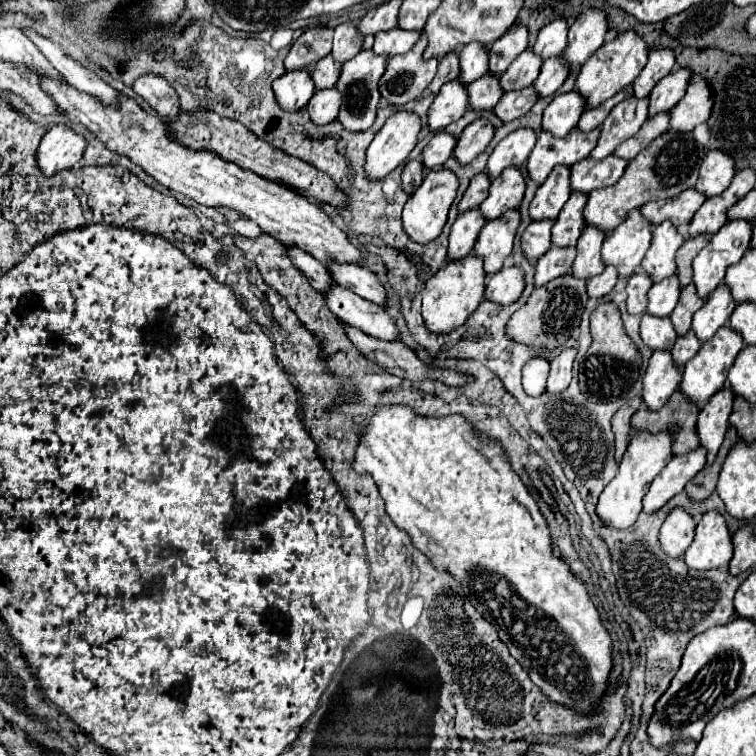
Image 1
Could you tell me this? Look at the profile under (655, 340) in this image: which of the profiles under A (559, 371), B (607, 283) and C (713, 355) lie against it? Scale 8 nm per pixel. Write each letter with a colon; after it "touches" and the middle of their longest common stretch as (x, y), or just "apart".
A: apart
B: apart
C: apart

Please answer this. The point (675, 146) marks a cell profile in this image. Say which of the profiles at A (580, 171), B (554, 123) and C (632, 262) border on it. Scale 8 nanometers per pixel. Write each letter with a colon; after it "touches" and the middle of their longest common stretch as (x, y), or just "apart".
A: touches (612, 184)
B: apart
C: touches (623, 221)

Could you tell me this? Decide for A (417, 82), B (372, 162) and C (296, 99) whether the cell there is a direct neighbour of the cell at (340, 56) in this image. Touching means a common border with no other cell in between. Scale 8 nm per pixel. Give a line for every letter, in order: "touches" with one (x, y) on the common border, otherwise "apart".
A: apart
B: apart
C: apart

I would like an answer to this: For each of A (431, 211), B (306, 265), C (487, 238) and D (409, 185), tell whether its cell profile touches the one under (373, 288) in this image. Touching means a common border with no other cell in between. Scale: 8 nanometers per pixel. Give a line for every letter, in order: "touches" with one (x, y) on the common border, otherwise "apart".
A: apart
B: touches (328, 271)
C: apart
D: apart

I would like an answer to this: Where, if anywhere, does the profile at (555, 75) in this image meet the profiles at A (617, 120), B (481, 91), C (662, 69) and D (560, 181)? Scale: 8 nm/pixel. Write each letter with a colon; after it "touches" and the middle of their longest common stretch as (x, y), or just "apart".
A: apart
B: apart
C: apart
D: apart

